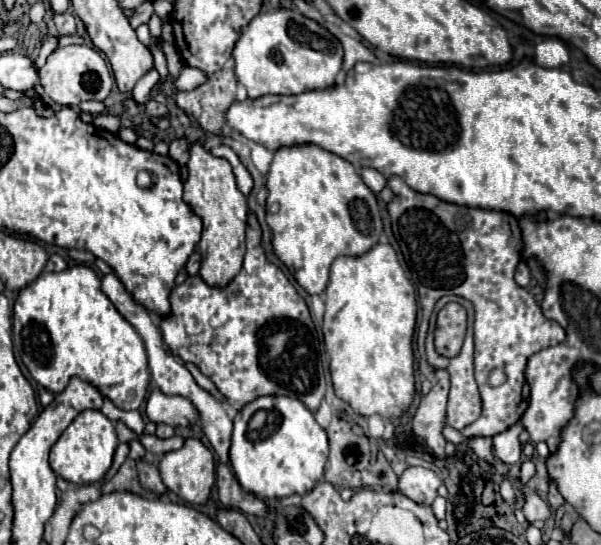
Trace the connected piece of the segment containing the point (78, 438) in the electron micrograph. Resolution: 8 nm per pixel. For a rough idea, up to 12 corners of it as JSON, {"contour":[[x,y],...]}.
{"contour":[[83,410],[53,444],[49,464],[77,486],[109,470],[117,434]]}

